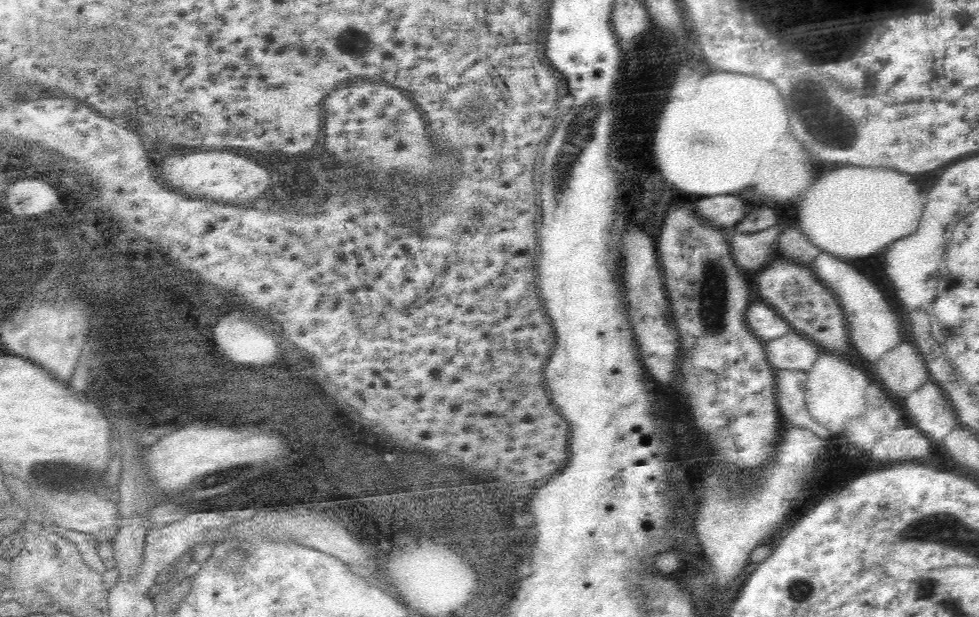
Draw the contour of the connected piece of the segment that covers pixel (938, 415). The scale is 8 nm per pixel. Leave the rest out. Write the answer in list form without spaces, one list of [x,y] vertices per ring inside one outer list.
[[[930,382],[912,392],[900,404],[915,422],[914,426],[928,439],[942,441],[958,426],[954,424],[957,418],[950,402],[942,390]]]

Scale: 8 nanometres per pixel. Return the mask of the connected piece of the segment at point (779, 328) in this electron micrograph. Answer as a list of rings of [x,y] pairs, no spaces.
[[[752,304],[745,312],[745,321],[749,331],[763,344],[790,330],[789,324],[764,304]]]

